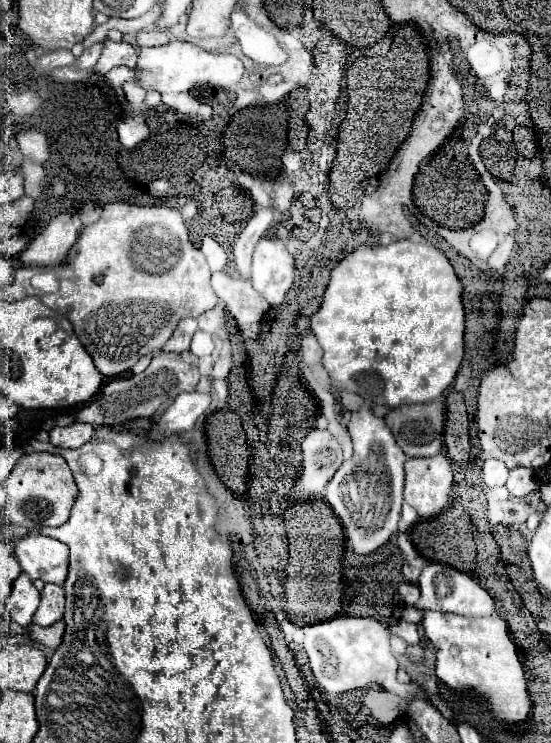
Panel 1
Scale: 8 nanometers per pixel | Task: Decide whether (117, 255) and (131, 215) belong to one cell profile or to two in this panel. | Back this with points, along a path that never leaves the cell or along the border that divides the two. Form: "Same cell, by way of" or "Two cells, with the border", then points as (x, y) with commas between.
Same cell, by way of (122, 235)

